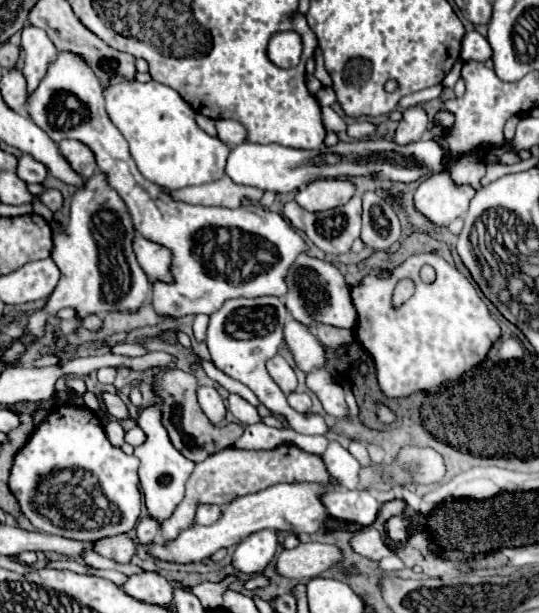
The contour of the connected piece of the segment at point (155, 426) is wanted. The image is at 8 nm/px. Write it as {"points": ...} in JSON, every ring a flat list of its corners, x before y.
{"points":[[151,404,139,410,137,426,145,432,147,440,135,448,135,456,139,458,139,480,145,496,145,508,151,518,155,518,159,524,163,524,179,506,179,502,185,498,185,482,189,480,193,472,193,462,187,460,173,444,171,438,163,426,163,412,159,404]]}

